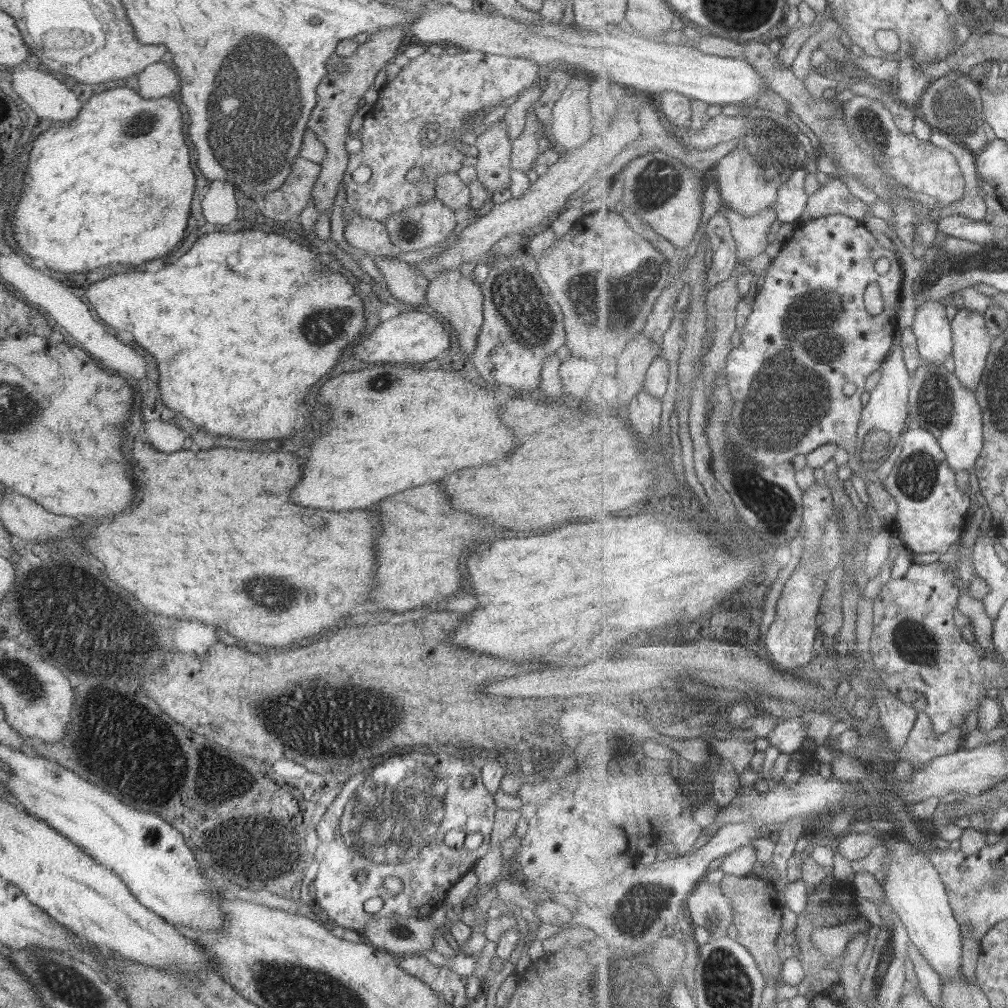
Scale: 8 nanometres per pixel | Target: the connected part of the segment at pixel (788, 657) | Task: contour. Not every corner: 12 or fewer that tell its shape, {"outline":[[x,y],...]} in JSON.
{"outline":[[799,565],[766,639],[779,668],[812,662],[823,579]]}

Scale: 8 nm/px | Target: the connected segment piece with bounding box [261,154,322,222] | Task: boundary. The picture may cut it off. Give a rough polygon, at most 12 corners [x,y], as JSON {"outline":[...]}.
{"outline":[[299,154],[279,188],[265,217],[290,221],[312,201],[322,166]]}

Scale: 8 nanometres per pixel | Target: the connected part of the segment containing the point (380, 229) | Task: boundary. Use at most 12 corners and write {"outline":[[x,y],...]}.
{"outline":[[346,216],[349,244],[371,256],[390,255],[385,223]]}

